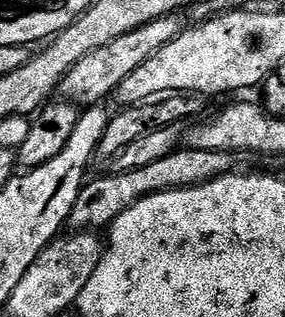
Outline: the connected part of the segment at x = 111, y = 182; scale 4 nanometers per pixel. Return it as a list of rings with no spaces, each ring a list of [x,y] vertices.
[[[179,148],[174,153],[164,156],[164,160],[148,164],[148,168],[110,172],[107,178],[98,178],[95,182],[87,181],[70,214],[69,225],[74,228],[86,228],[89,227],[86,226],[89,222],[95,222],[102,228],[109,227],[125,210],[132,208],[150,194],[159,194],[162,190],[180,190],[183,186],[199,186],[202,182],[210,182],[222,174],[231,173],[235,169],[234,158],[235,155],[227,151],[210,152]]]

